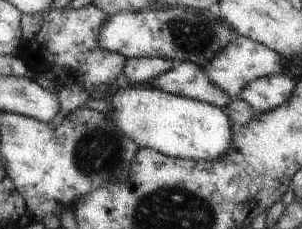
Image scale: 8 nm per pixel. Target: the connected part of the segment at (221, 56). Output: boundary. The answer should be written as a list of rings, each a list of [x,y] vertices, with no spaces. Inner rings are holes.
[[[238,36],[226,48],[213,57],[209,64],[201,65],[210,81],[231,98],[238,97],[240,90],[253,79],[277,74],[282,71],[282,55],[254,40]]]

